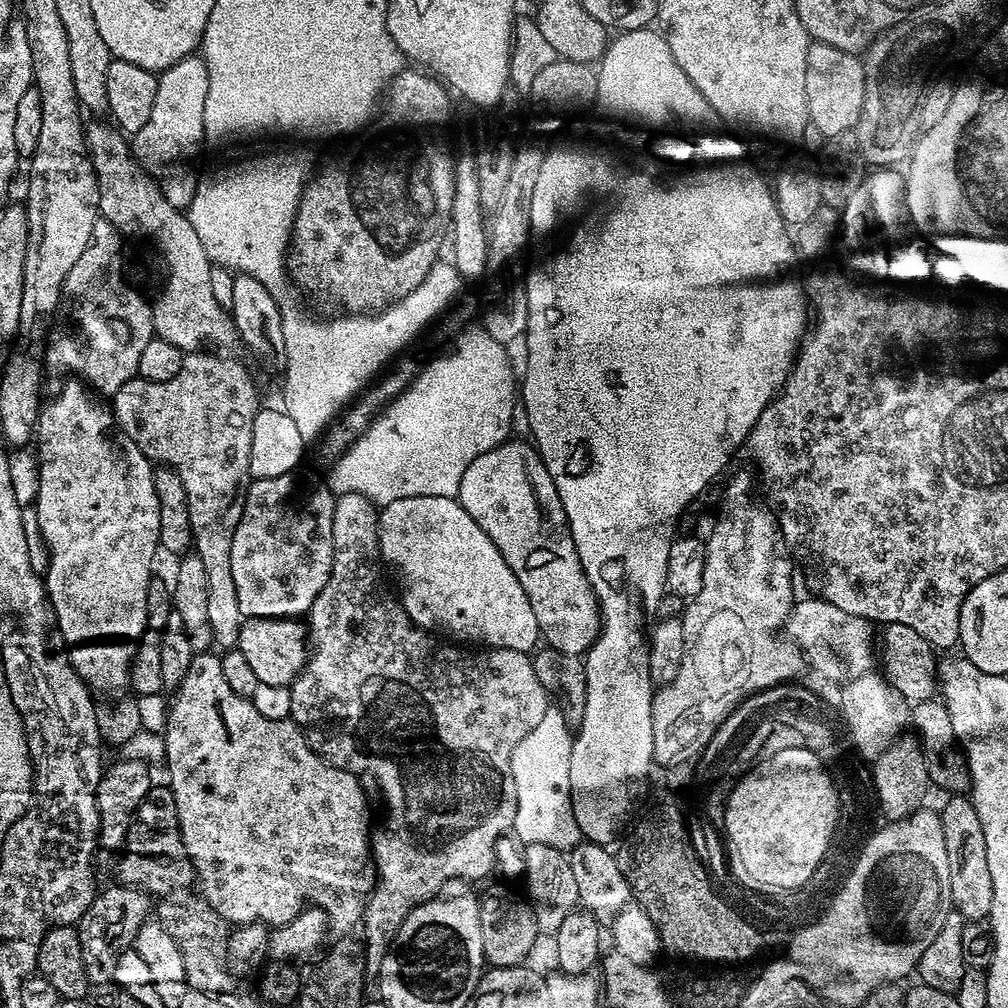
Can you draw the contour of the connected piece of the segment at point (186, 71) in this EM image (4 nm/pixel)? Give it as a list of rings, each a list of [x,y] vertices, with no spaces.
[[[191,54],[174,62],[174,66],[157,75],[156,81],[158,94],[154,94],[150,119],[146,126],[142,126],[142,130],[138,130],[131,137],[130,143],[136,160],[160,185],[166,202],[184,210],[196,193],[196,159],[199,158],[200,148],[202,152],[202,145],[205,143],[204,111],[210,80],[203,55]]]

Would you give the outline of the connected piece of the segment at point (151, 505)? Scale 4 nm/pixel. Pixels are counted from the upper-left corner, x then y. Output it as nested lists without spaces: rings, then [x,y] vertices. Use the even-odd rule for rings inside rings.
[[[68,378],[60,388],[60,393],[52,401],[45,403],[40,409],[34,429],[34,445],[36,444],[36,460],[40,463],[40,473],[36,476],[36,509],[38,530],[48,552],[48,571],[42,576],[44,587],[48,589],[48,600],[56,615],[56,629],[64,639],[64,647],[72,669],[84,679],[93,693],[116,692],[119,688],[129,687],[128,676],[132,672],[132,659],[136,656],[136,646],[140,637],[148,628],[148,585],[153,583],[152,559],[160,548],[158,534],[158,494],[154,490],[153,461],[138,450],[138,446],[125,433],[120,431],[112,409],[101,402],[79,379]]]

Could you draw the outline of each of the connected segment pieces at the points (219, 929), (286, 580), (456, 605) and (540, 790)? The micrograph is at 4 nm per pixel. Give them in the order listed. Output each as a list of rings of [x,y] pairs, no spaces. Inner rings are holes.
[[[164,898],[159,901],[158,923],[166,930],[166,934],[170,934],[170,938],[174,938],[174,942],[178,942],[178,950],[182,954],[182,966],[186,966],[186,982],[189,989],[210,995],[210,990],[203,989],[220,988],[220,984],[216,984],[214,978],[218,976],[218,970],[229,970],[228,931],[230,931],[230,925],[213,908],[209,908],[199,899],[196,899],[197,901],[176,899],[180,898]]]
[[[287,472],[278,478],[252,480],[244,493],[242,518],[238,522],[238,530],[234,530],[234,543],[230,545],[230,574],[234,574],[234,586],[238,589],[241,617],[303,617],[312,609],[312,603],[330,578],[336,496],[319,479],[311,480],[300,475]]]
[[[450,496],[398,498],[398,502],[390,502],[379,509],[378,519],[383,563],[396,568],[400,575],[404,593],[399,593],[398,599],[419,628],[437,628],[464,640],[477,640],[480,643],[477,645],[485,649],[505,648],[531,653],[541,643],[538,618],[534,618],[534,609],[530,607],[530,598],[526,598],[526,590],[522,590],[522,582],[518,582],[514,570],[506,566],[506,558],[498,554],[498,546],[490,542],[486,530],[466,514],[459,499]]]
[[[550,706],[542,719],[518,746],[512,755],[512,777],[516,791],[516,817],[512,828],[521,845],[537,844],[571,850],[581,843],[578,822],[572,809],[570,794],[570,754],[572,753],[573,729],[564,717],[564,709]]]

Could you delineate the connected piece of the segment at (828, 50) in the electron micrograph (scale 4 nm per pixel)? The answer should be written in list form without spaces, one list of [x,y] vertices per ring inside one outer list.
[[[819,42],[809,43],[806,54],[806,106],[808,118],[822,130],[825,138],[853,131],[858,118],[862,114],[864,101],[864,62],[857,53],[838,50],[838,46],[830,46]]]

